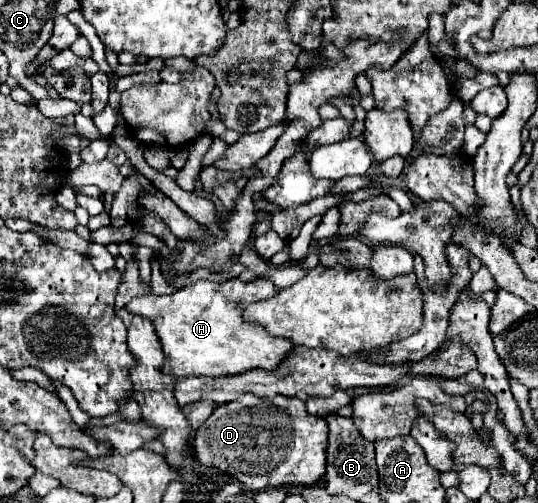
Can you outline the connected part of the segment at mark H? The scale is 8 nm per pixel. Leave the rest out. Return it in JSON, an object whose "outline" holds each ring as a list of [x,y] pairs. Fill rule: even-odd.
{"outline":[[[236,278],[222,284],[200,280],[176,290],[174,294],[136,296],[126,304],[126,310],[152,320],[166,356],[162,366],[164,374],[172,374],[174,378],[228,376],[254,368],[272,370],[292,348],[290,340],[270,336],[259,324],[242,320],[246,304],[266,300],[272,294],[276,294],[276,288],[266,278],[258,278],[256,282],[242,282]]]}

